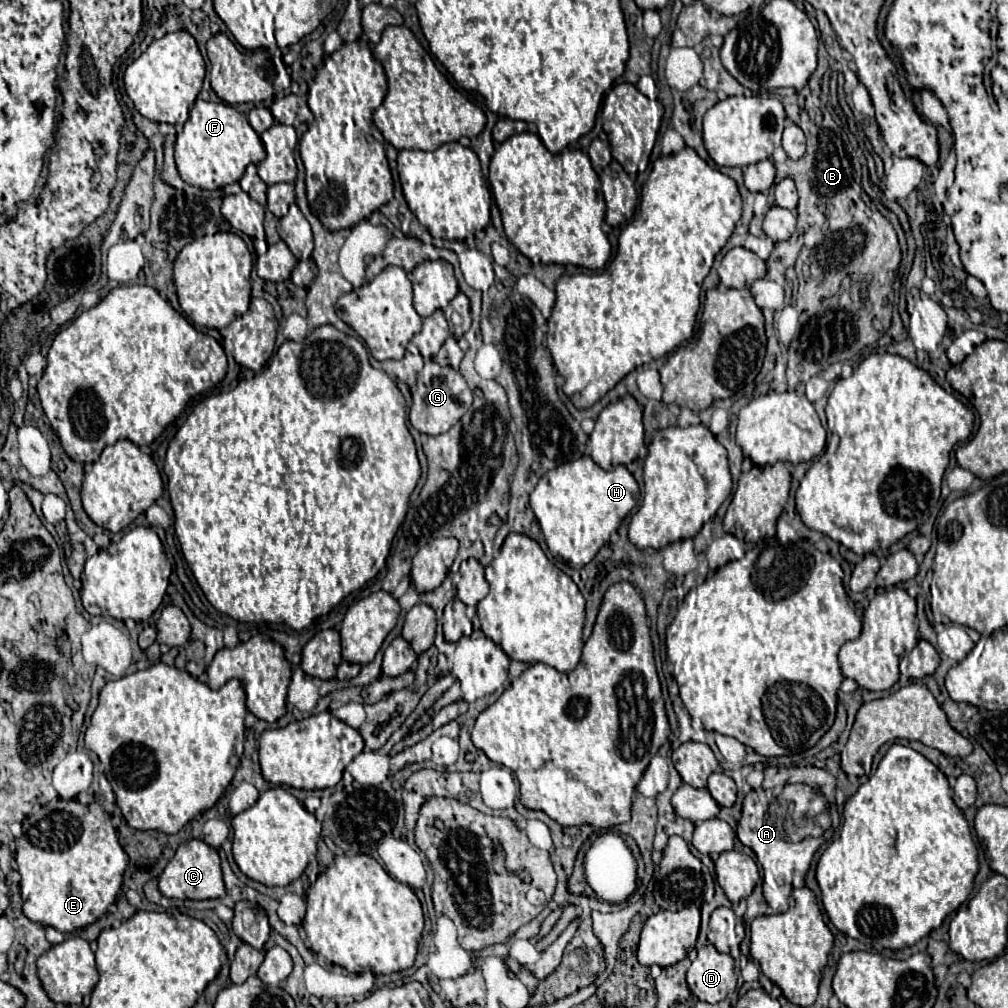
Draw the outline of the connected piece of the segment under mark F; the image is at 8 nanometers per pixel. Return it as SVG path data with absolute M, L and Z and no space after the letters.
M197 99L175 143L175 163L181 179L191 187L207 191L239 181L249 163L259 163L263 159L265 147L261 137L251 129L243 113L225 103L207 103Z

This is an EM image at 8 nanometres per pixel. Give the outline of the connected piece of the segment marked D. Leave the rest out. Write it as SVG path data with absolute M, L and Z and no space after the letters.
M713 945L701 947L687 971L687 985L705 1003L723 1001L737 987L733 957L719 953Z

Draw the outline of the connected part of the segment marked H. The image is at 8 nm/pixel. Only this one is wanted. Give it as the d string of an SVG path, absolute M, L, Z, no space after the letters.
M581 457L547 471L529 495L529 501L549 551L559 555L571 569L581 569L593 561L597 551L609 541L611 533L637 505L639 485L625 467L605 471L591 457Z

